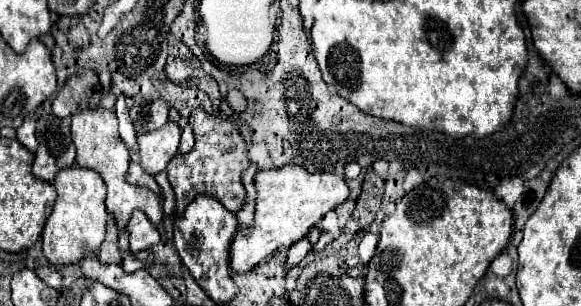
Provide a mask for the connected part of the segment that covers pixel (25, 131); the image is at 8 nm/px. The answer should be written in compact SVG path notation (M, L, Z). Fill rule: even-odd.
M28 113L24 123L18 127L18 141L28 147L32 153L38 149L38 141L36 141L36 135L34 135L34 129L36 129L36 115L34 113Z

